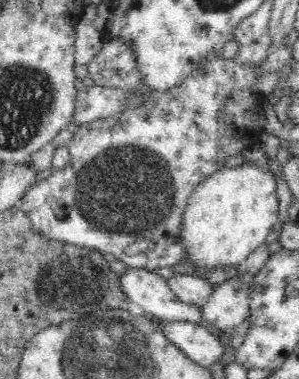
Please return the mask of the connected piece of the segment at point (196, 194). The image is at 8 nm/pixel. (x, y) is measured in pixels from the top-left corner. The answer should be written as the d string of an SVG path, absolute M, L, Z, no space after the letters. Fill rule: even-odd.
M244 164L216 171L208 179L202 180L188 198L181 225L181 244L185 247L190 264L204 269L236 268L243 266L247 257L256 251L270 235L274 223L278 221L278 195L276 175L269 169Z

